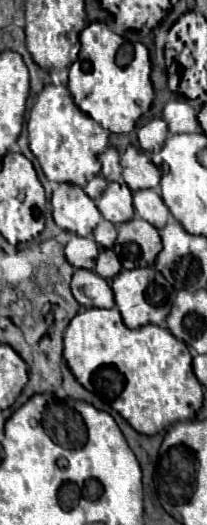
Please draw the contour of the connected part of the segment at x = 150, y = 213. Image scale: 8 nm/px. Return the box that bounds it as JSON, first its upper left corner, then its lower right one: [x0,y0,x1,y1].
[134,189,170,229]

